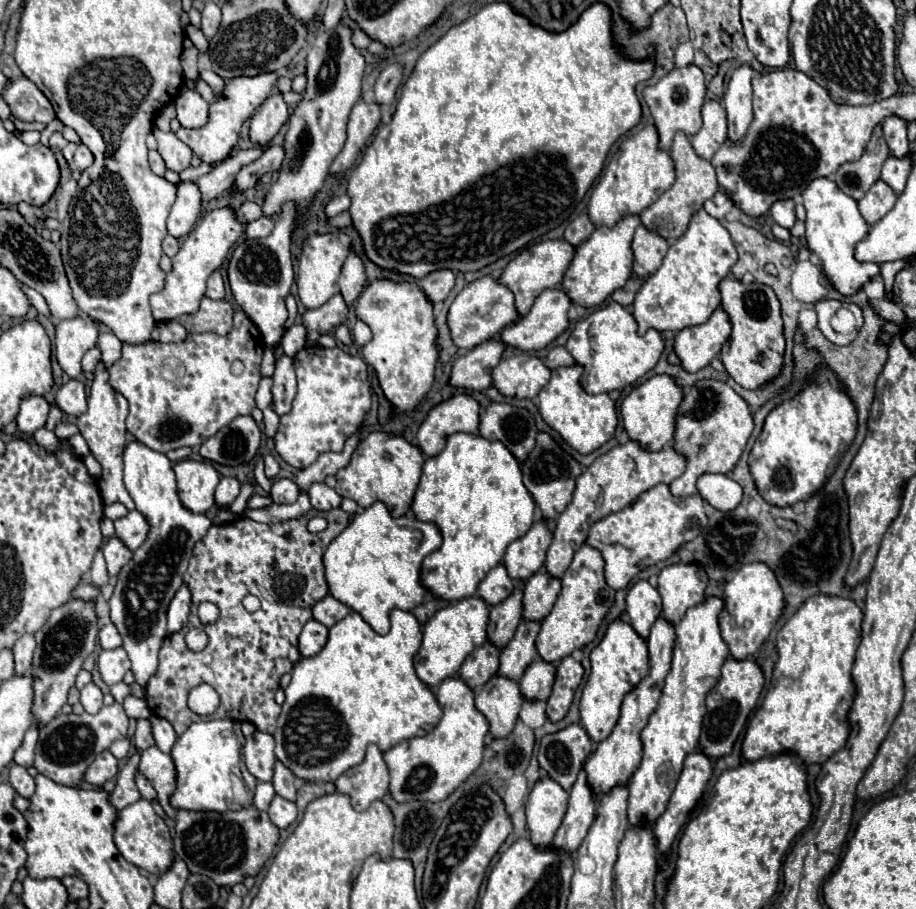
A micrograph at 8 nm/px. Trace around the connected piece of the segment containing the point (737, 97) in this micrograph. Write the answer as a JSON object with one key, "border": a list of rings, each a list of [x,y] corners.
{"border":[[[742,64],[728,84],[724,94],[724,108],[728,114],[728,140],[740,144],[752,122],[752,74],[754,70],[748,64]]]}

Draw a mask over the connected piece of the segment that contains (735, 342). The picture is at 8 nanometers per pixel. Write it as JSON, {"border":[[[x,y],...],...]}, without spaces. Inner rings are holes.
{"border":[[[724,278],[718,284],[722,294],[722,310],[728,314],[732,324],[732,334],[728,344],[720,352],[720,360],[726,366],[726,372],[748,390],[756,390],[758,386],[772,380],[782,368],[784,354],[784,334],[782,334],[782,316],[780,302],[774,290],[766,284],[752,282],[744,286],[740,280]]]}

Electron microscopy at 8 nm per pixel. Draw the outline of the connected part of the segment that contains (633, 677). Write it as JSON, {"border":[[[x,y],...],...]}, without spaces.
{"border":[[[614,620],[608,624],[604,638],[600,644],[590,652],[590,676],[582,690],[580,698],[580,722],[586,728],[588,736],[594,742],[602,742],[610,736],[612,728],[620,716],[622,698],[650,672],[648,664],[648,646],[646,640],[638,636],[638,632],[624,620]]]}

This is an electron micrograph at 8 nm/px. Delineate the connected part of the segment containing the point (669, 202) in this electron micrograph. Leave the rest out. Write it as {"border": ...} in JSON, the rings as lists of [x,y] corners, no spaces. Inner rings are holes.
{"border":[[[678,132],[674,136],[674,142],[672,142],[672,148],[668,150],[672,162],[674,162],[674,170],[676,170],[676,182],[672,184],[670,190],[666,190],[650,208],[646,208],[642,214],[640,214],[640,220],[642,224],[648,228],[648,230],[656,230],[662,238],[666,240],[676,240],[680,238],[686,228],[688,228],[688,220],[702,208],[702,204],[706,200],[710,200],[716,192],[718,192],[718,180],[716,180],[716,172],[712,168],[712,164],[704,158],[700,158],[692,144],[690,144],[690,138],[684,136],[684,132]]]}

